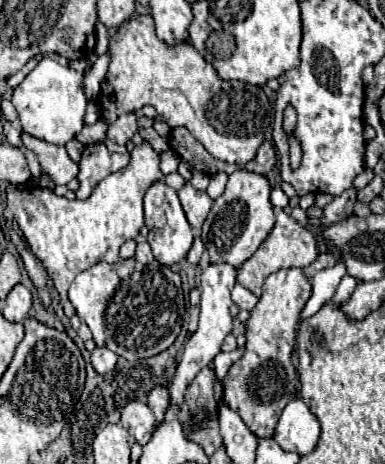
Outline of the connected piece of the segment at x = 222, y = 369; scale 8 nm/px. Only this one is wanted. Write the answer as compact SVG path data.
M237 348L232 352L220 352L219 355L215 357L215 361L213 361L213 371L215 371L215 377L219 379L221 385L223 385L225 377L227 377L229 367L231 367L235 361L239 360L243 353L243 348Z

